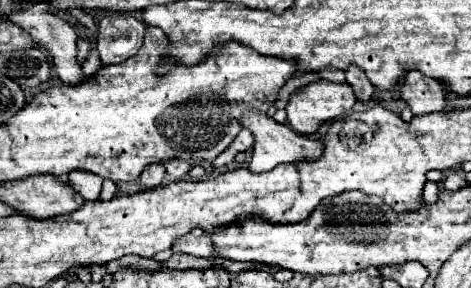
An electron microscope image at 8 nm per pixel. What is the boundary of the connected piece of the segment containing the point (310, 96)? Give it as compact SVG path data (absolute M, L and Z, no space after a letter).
M326 79L308 83L292 93L286 113L296 133L312 135L326 121L342 117L356 103L348 83L332 83Z

